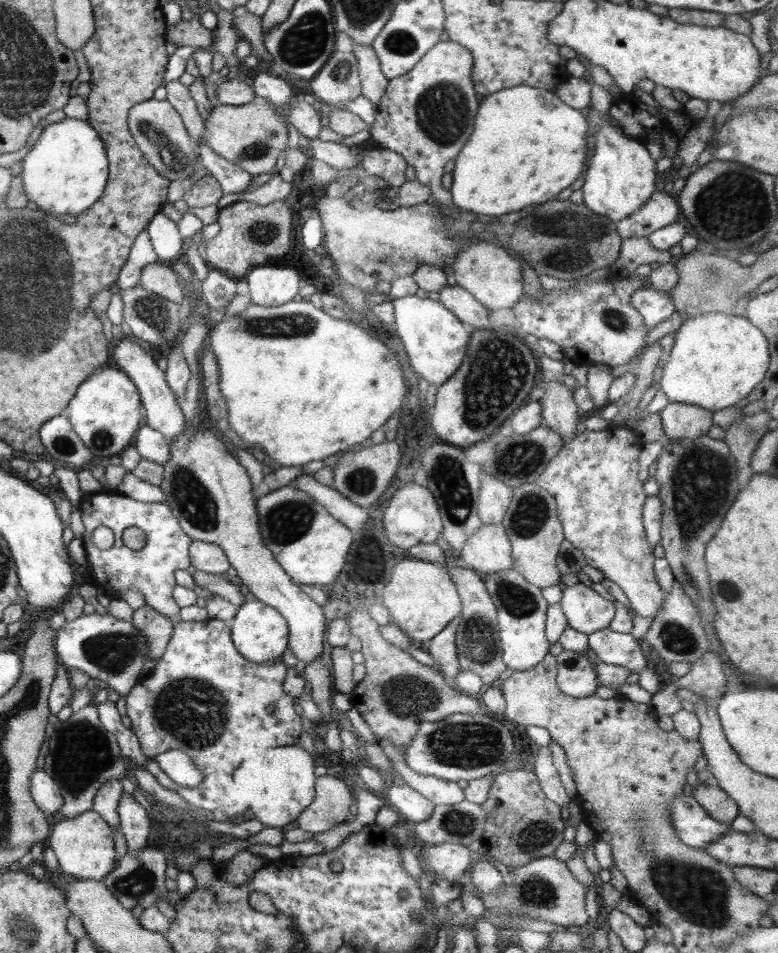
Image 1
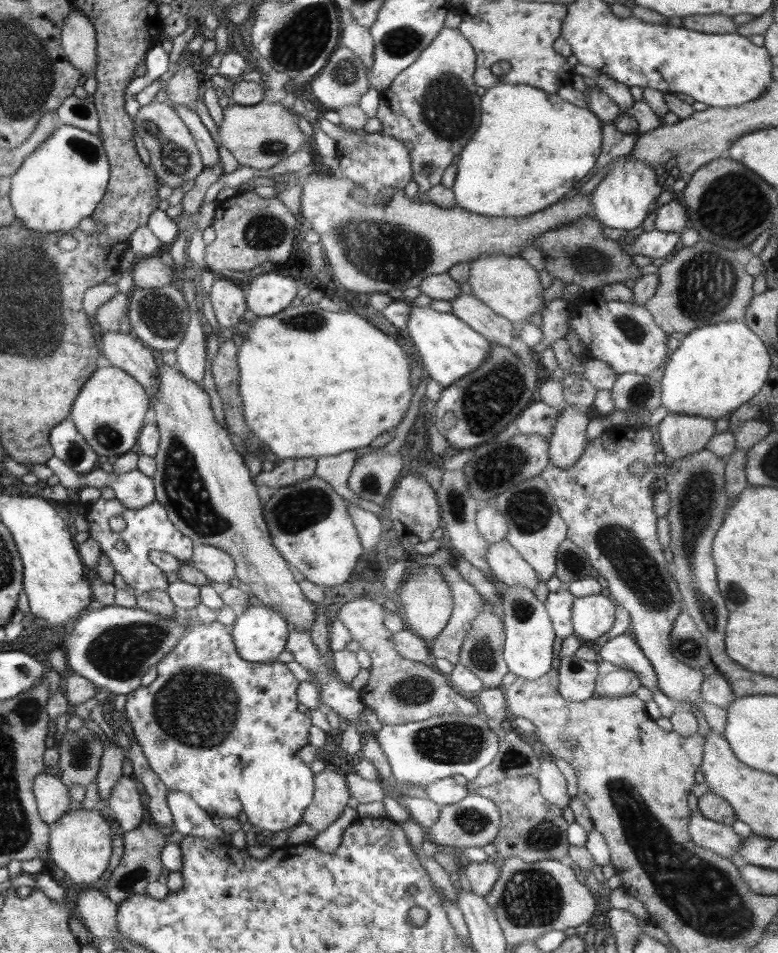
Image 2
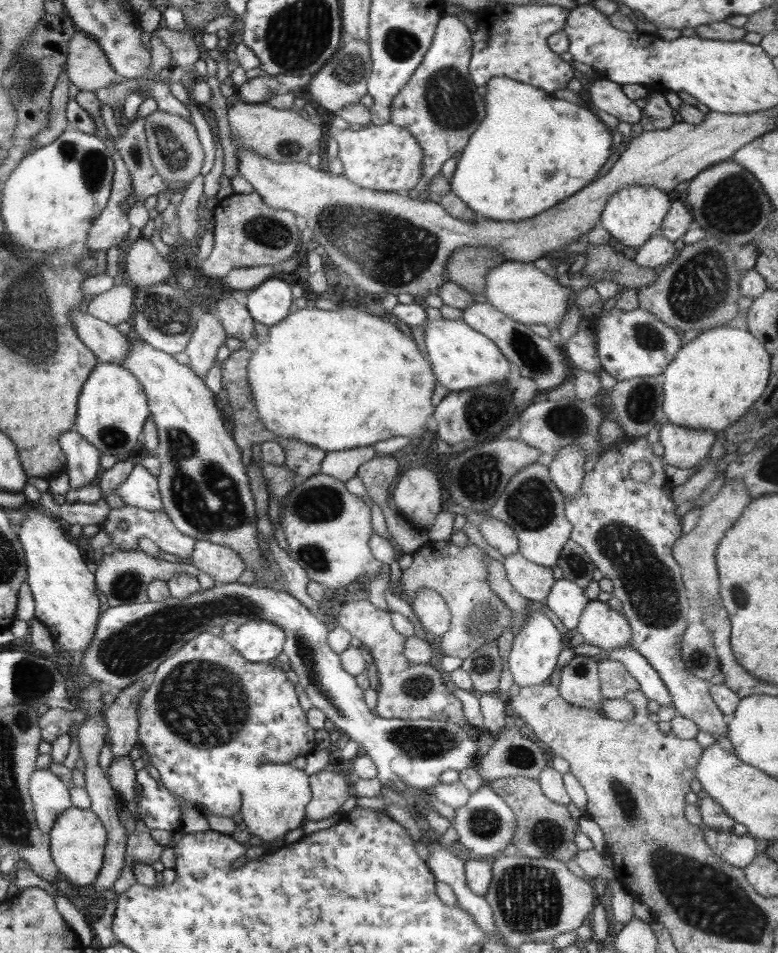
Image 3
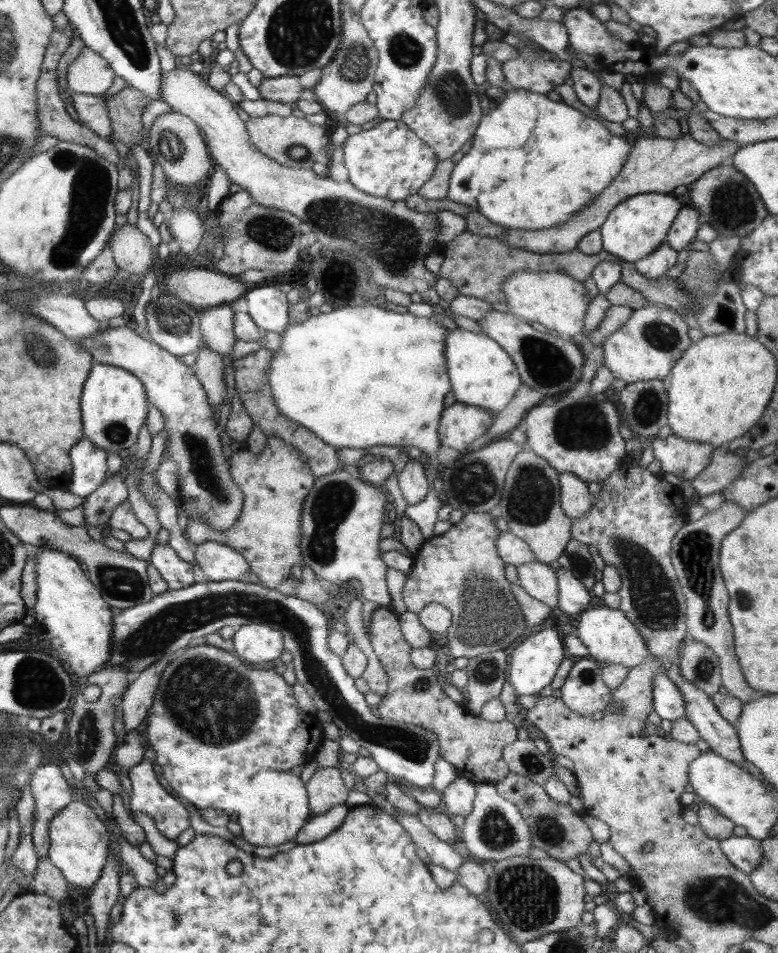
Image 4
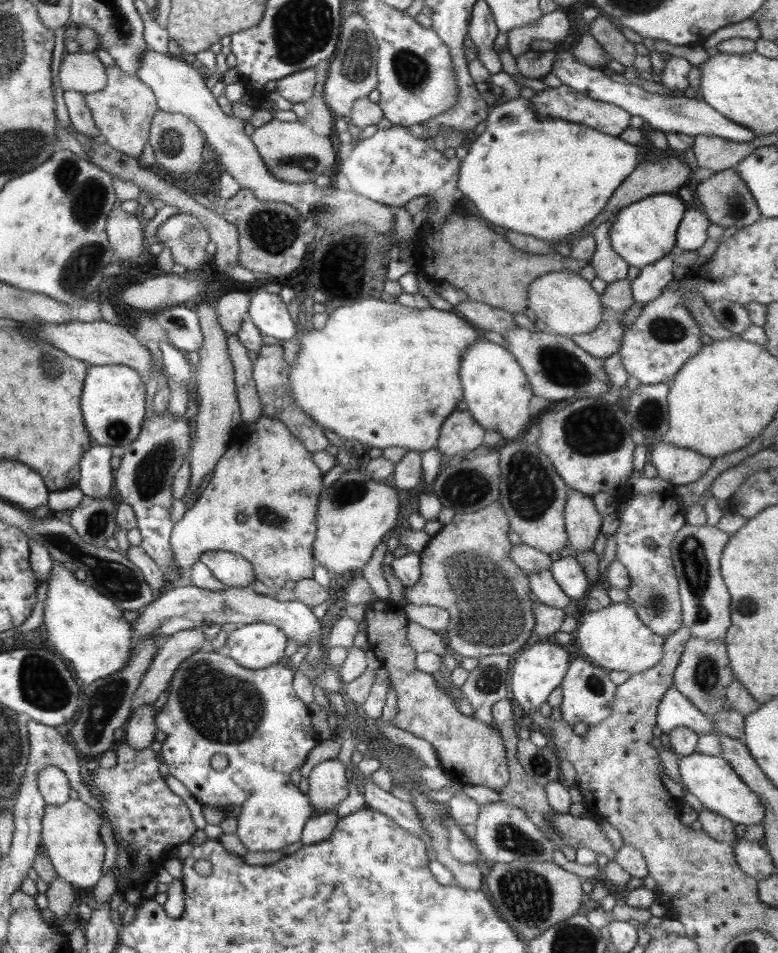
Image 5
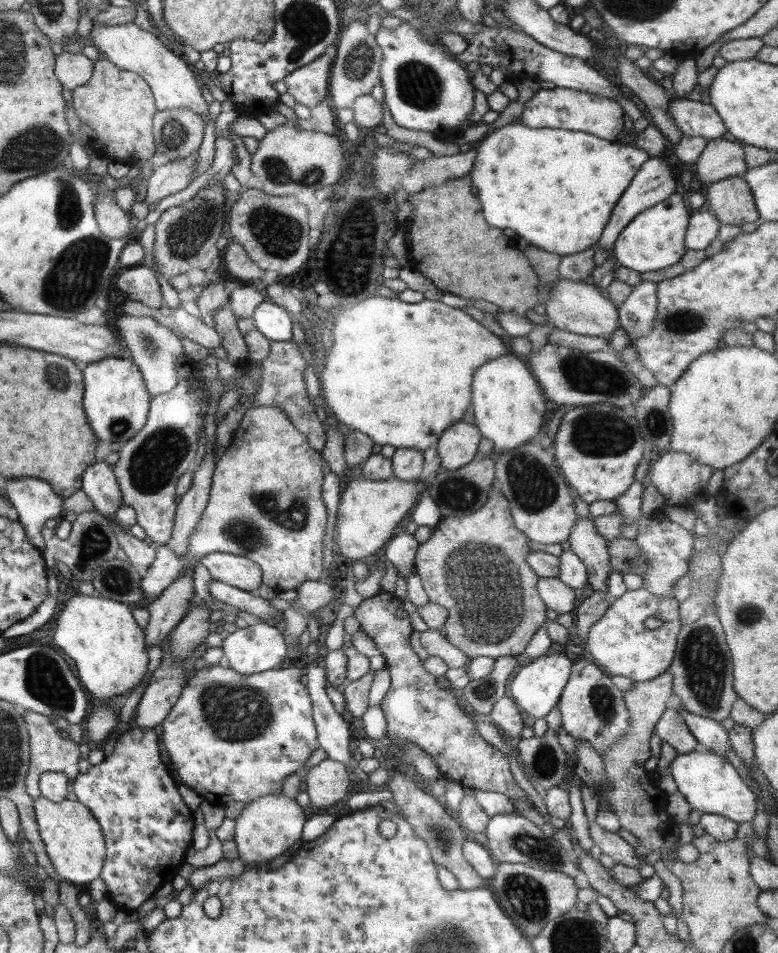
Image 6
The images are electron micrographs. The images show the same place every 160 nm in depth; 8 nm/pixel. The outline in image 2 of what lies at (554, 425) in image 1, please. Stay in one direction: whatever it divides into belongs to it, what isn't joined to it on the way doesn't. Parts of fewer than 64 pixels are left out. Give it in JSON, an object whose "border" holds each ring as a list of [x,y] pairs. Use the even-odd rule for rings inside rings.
{"border":[[[565,404],[559,409],[559,417],[552,436],[548,439],[549,460],[558,468],[568,468],[578,462],[587,443],[588,416],[578,405]]]}

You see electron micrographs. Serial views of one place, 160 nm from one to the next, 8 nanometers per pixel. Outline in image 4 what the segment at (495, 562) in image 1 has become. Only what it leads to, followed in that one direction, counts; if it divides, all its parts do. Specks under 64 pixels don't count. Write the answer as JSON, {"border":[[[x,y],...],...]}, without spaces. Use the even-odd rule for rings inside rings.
{"border":[[[532,561],[520,564],[516,570],[518,570],[518,582],[525,592],[546,604],[551,610],[558,608],[556,572],[549,565]]]}

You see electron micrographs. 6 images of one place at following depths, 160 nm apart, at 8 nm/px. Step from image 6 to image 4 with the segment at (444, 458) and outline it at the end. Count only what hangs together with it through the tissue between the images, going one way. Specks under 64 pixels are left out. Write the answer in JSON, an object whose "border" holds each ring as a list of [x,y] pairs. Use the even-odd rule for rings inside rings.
{"border":[[[456,401],[442,411],[438,436],[444,446],[466,450],[474,440],[484,436],[494,422],[494,414],[479,406]]]}

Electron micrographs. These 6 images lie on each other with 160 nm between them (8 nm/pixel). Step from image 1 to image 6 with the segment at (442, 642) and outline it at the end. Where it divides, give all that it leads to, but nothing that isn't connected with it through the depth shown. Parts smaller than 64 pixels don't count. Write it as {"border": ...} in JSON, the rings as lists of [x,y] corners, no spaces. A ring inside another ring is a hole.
{"border":[[[494,485],[487,501],[477,511],[466,516],[442,516],[433,527],[430,539],[418,548],[414,567],[422,579],[428,600],[447,611],[447,622],[441,631],[448,642],[470,659],[478,656],[495,659],[499,656],[516,657],[524,652],[534,633],[548,620],[547,607],[536,588],[539,577],[526,563],[531,552],[528,542],[528,537],[516,528],[508,499]]]}

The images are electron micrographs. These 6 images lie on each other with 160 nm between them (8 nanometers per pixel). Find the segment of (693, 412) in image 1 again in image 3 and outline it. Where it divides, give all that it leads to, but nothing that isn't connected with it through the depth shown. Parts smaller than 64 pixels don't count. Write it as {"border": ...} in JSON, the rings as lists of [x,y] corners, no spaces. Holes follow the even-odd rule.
{"border":[[[670,422],[658,429],[660,444],[664,447],[662,461],[676,468],[692,468],[702,462],[717,440],[716,432],[682,428]]]}

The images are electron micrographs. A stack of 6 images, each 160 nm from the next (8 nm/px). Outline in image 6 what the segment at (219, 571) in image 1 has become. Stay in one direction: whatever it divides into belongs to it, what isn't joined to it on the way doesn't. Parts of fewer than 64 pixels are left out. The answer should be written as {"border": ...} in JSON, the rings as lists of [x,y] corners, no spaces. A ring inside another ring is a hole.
{"border":[[[214,552],[202,558],[212,579],[230,584],[248,593],[256,593],[263,584],[262,572],[252,560],[226,552]]]}

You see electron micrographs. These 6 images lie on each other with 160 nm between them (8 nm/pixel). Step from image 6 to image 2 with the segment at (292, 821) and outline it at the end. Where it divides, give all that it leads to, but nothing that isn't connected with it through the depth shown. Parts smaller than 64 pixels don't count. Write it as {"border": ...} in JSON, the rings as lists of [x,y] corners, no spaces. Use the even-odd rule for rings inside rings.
{"border":[[[270,746],[254,756],[254,760],[242,768],[242,788],[238,788],[241,811],[246,814],[252,829],[278,833],[298,826],[306,807],[313,801],[314,775],[312,769],[297,755],[288,755]]]}

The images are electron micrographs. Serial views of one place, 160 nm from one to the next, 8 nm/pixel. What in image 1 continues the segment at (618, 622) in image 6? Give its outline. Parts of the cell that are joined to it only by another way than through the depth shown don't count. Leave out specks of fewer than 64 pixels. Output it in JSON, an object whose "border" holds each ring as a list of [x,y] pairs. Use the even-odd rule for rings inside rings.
{"border":[[[584,579],[575,586],[562,587],[560,608],[566,622],[574,630],[590,635],[609,627],[615,616],[615,606]]]}

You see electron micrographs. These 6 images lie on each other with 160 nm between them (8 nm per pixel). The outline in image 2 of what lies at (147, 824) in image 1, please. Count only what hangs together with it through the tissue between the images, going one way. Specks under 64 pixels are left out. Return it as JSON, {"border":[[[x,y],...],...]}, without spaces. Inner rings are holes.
{"border":[[[128,772],[122,774],[112,787],[106,802],[124,832],[136,830],[144,820],[144,804],[140,801],[140,792]]]}

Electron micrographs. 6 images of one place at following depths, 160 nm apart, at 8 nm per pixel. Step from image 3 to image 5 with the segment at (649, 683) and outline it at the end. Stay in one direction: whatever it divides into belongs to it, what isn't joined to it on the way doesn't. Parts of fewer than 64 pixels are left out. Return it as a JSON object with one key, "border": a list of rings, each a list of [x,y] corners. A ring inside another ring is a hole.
{"border":[[[674,686],[664,693],[659,702],[657,726],[666,734],[680,726],[686,726],[699,735],[715,732],[713,717],[700,712]]]}

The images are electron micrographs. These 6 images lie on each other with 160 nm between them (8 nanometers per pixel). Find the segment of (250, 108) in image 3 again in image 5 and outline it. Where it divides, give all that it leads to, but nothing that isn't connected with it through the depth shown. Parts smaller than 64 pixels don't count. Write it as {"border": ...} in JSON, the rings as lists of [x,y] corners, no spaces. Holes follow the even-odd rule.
{"border":[[[273,118],[262,127],[256,128],[251,140],[258,149],[267,170],[278,180],[285,180],[292,184],[315,181],[321,172],[332,175],[339,163],[331,140],[326,136],[319,136],[298,121],[278,121]]]}

